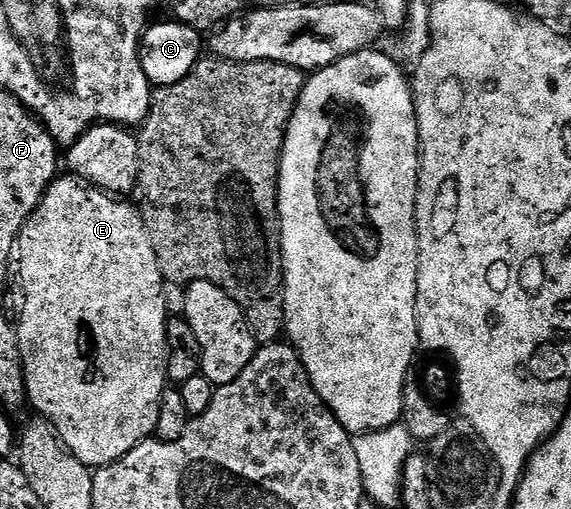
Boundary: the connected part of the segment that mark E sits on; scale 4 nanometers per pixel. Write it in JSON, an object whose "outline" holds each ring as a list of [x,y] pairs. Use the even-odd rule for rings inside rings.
{"outline":[[[60,175],[49,185],[48,190],[44,192],[44,197],[40,201],[40,206],[32,212],[30,219],[22,227],[20,232],[20,240],[18,242],[18,261],[20,257],[20,285],[24,288],[24,306],[20,309],[20,321],[16,325],[16,337],[20,341],[20,358],[24,361],[24,378],[26,379],[26,387],[28,388],[28,405],[36,408],[36,413],[41,418],[49,421],[58,431],[58,435],[65,441],[66,447],[72,452],[77,459],[84,465],[89,467],[99,467],[101,465],[109,465],[118,459],[122,459],[122,455],[126,455],[130,451],[134,451],[134,447],[138,447],[138,443],[149,440],[156,432],[156,424],[158,423],[158,403],[162,399],[168,381],[168,352],[166,351],[166,327],[168,326],[169,313],[166,309],[165,300],[163,299],[164,276],[158,267],[158,255],[154,255],[154,247],[150,243],[150,235],[146,231],[146,223],[142,219],[139,209],[131,200],[121,199],[119,196],[111,193],[105,193],[103,189],[95,188],[72,175]]]}

